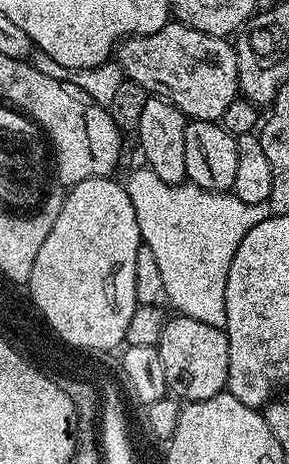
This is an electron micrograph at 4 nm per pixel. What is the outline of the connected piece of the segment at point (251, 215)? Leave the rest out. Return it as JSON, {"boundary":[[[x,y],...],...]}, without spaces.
{"boundary":[[[152,177],[133,179],[130,183],[126,182],[124,188],[131,197],[131,205],[135,205],[135,221],[139,221],[141,242],[151,249],[159,265],[159,273],[163,276],[164,298],[170,299],[180,314],[195,321],[203,321],[203,325],[224,328],[227,317],[227,273],[231,269],[235,249],[239,249],[243,237],[247,237],[247,233],[251,233],[259,221],[269,218],[269,204],[247,205],[247,201],[239,201],[239,197],[227,191],[208,191],[188,181],[174,185]]]}

